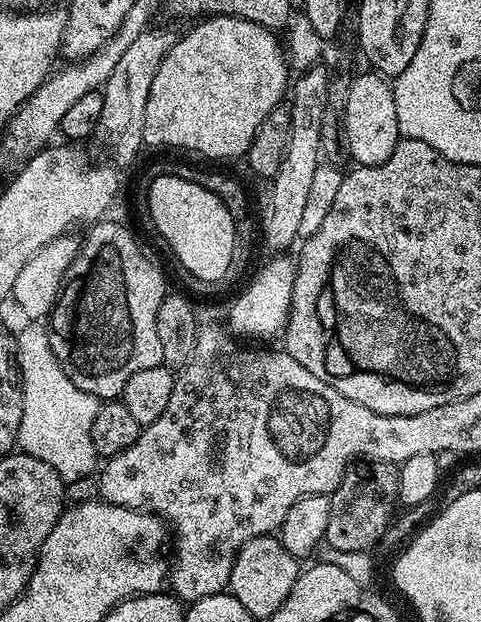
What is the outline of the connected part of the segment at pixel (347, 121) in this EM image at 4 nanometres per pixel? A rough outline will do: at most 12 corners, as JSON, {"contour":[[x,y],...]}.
{"contour":[[352,76],[342,144],[361,168],[394,154],[401,134],[392,84]]}

